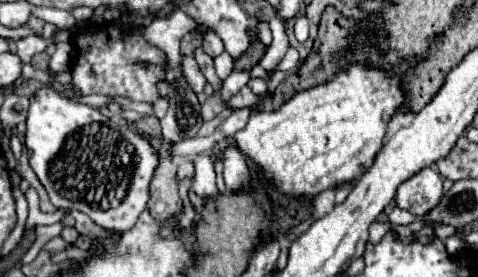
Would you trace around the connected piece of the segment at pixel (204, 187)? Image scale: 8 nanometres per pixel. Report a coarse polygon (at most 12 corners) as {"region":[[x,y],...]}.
{"region":[[209,154],[193,158],[195,176],[191,190],[203,198],[215,196],[215,184]]}

